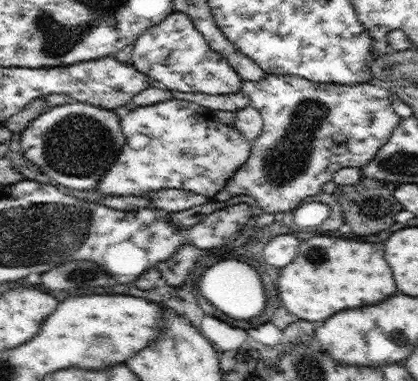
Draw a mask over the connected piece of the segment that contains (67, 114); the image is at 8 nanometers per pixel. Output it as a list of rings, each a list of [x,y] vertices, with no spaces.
[[[84,102],[53,106],[16,135],[25,157],[48,175],[54,185],[64,189],[95,189],[114,165],[125,145],[122,121],[112,110]]]

